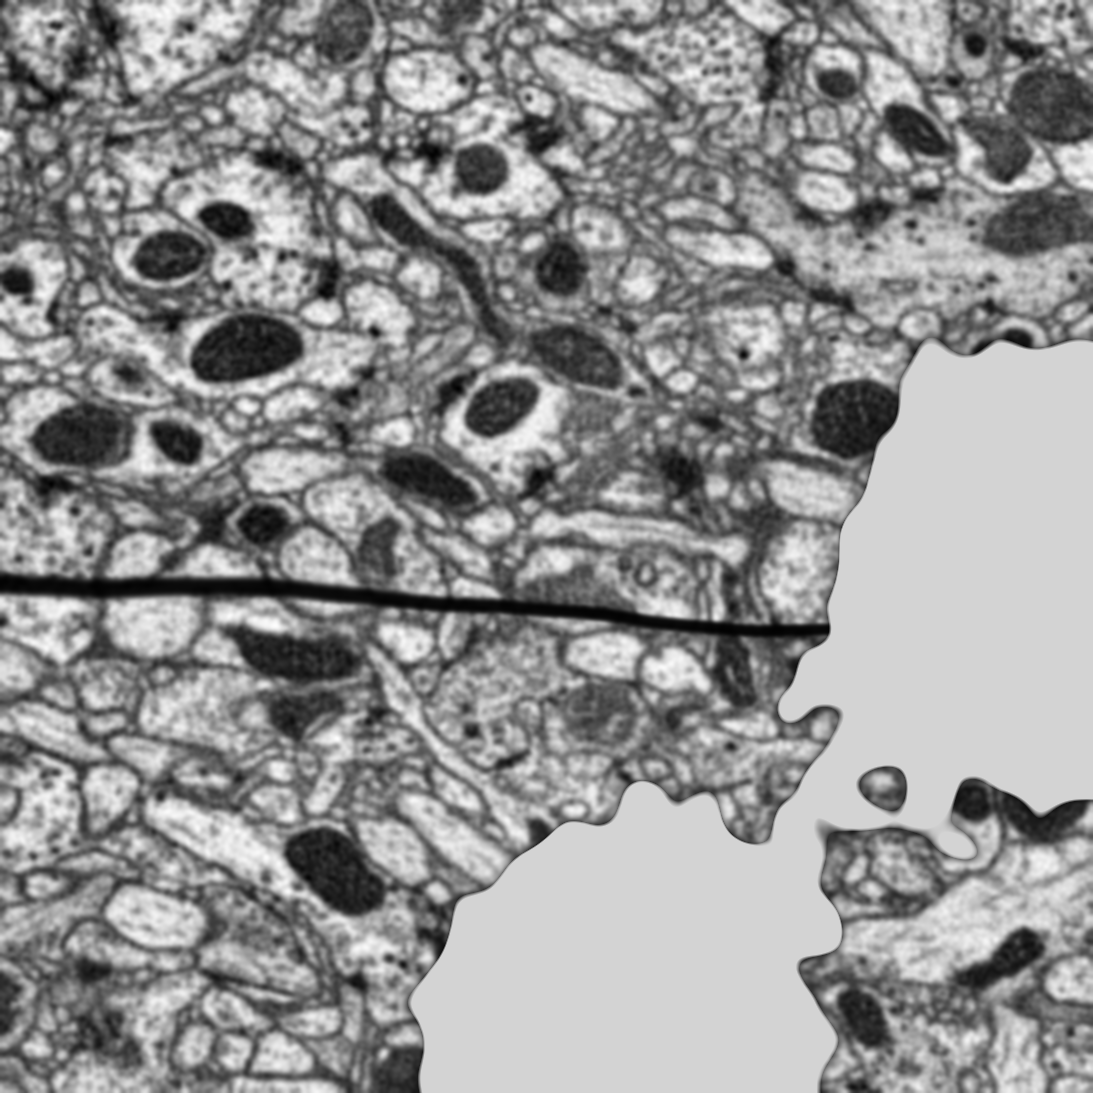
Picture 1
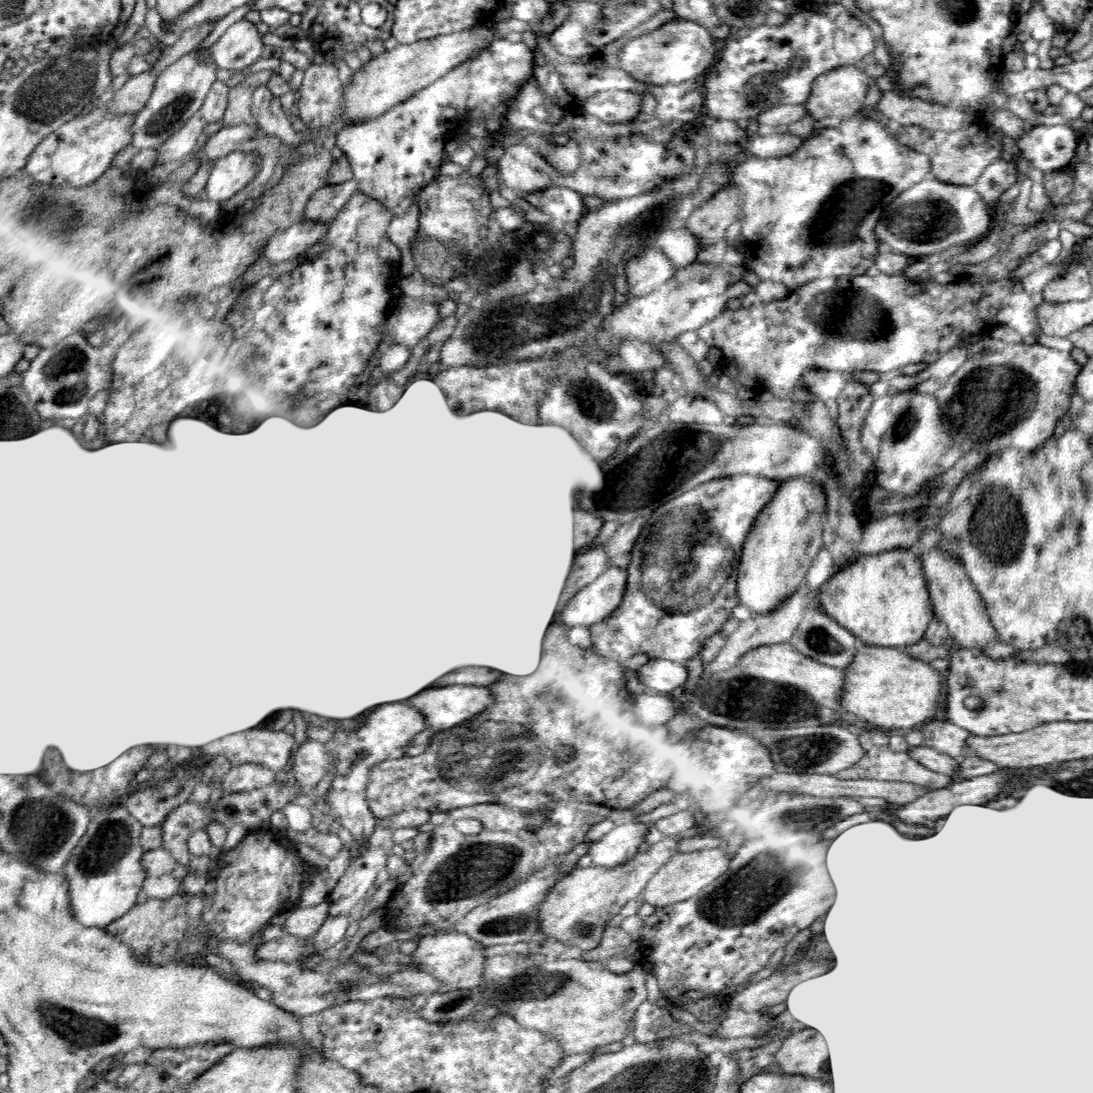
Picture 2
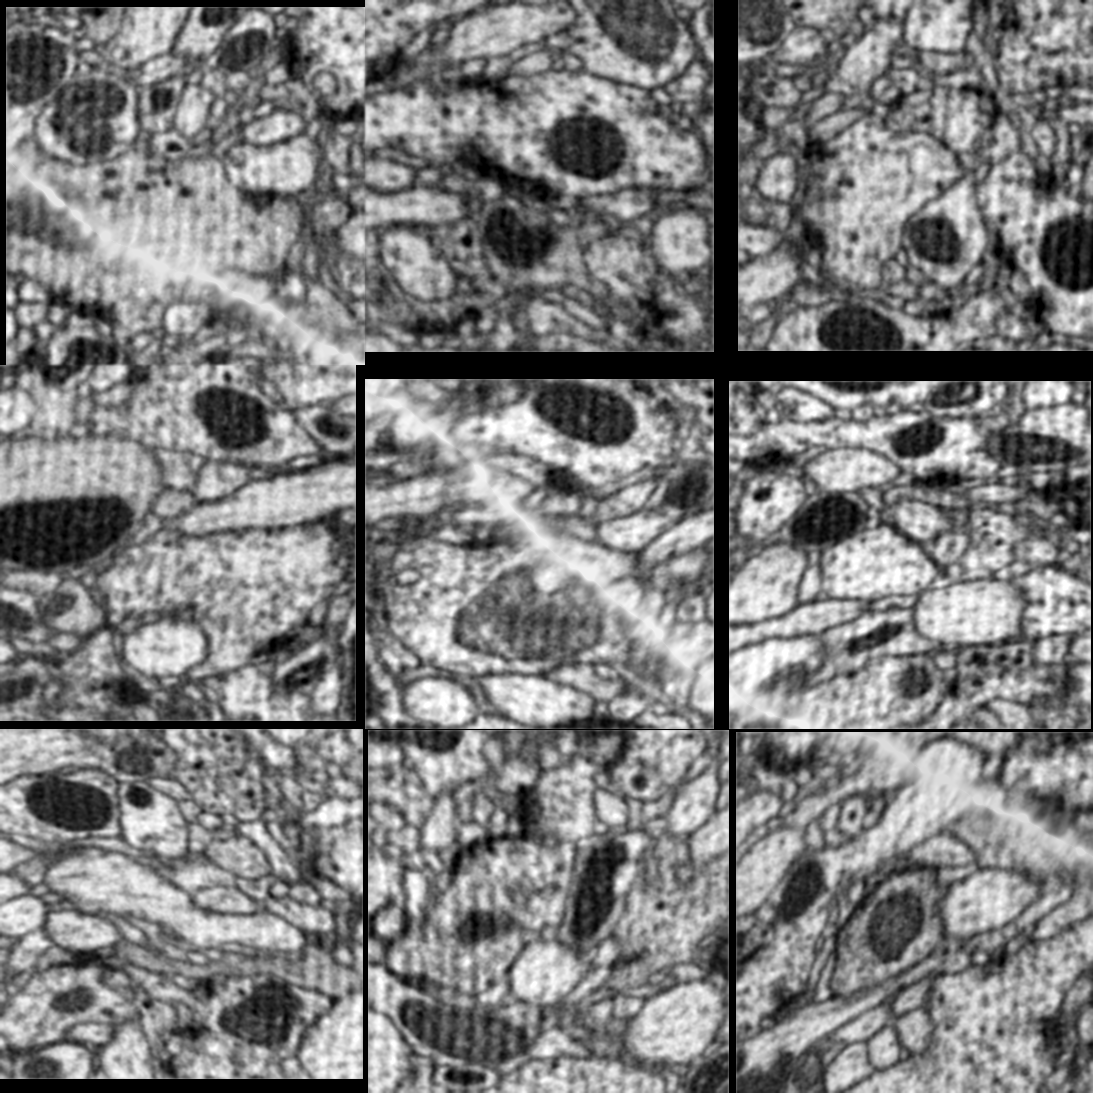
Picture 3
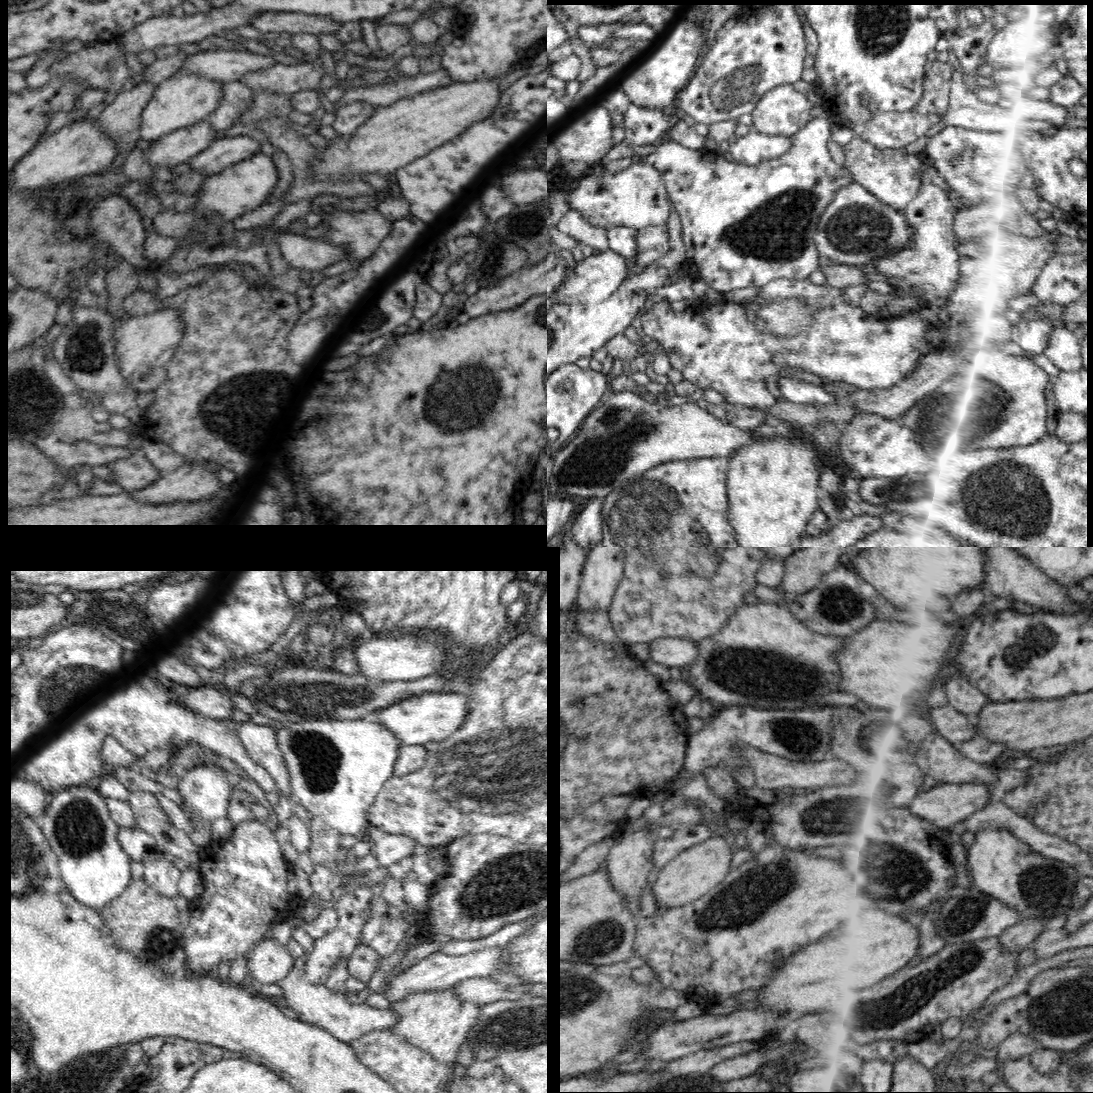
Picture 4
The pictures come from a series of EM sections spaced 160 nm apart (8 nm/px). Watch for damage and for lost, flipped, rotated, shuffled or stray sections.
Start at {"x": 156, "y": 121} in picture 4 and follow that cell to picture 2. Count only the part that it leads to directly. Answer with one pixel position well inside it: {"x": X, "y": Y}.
{"x": 178, "y": 93}

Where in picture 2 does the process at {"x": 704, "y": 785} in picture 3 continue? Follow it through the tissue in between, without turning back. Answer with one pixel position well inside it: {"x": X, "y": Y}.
{"x": 621, "y": 844}

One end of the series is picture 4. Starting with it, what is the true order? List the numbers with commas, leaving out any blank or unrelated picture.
4, 2, 1, 3

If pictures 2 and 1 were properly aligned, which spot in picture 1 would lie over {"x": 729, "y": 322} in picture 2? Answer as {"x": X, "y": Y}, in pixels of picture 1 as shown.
{"x": 367, "y": 346}

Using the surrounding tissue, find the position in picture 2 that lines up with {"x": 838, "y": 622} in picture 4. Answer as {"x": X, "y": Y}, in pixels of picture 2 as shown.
{"x": 809, "y": 653}

